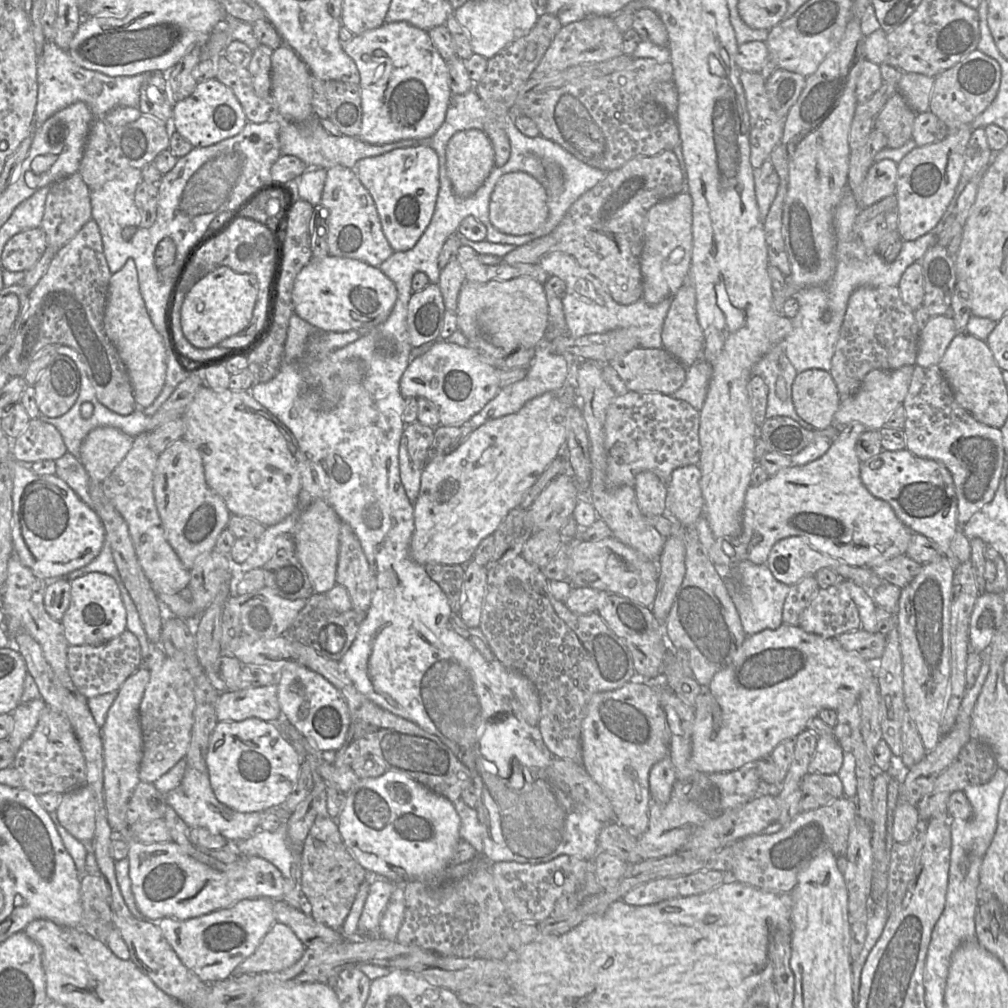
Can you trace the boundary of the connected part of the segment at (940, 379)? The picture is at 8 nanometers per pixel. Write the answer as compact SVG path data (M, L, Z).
M937 365L914 366L902 406L905 409L903 431L906 449L918 457L936 460L949 470L957 497L957 523L959 526L964 525L974 513L993 499L999 486L1005 456L1001 430L977 421L956 402L947 380Z

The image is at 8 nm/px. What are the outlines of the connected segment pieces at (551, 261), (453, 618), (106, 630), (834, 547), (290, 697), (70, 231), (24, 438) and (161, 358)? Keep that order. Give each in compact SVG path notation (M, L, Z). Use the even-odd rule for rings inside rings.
M560 251L552 252L542 257L539 264L549 276L557 276L566 283L566 294L562 300L551 290L545 290L548 304L548 328L544 342L565 334L581 337L618 328L637 327L640 328L637 348L662 347L661 330L671 299L665 299L658 304L648 304L641 297L632 304L619 304L613 300L603 283L579 265L571 255Z
M474 88L464 94L452 95L443 124L430 138L429 146L436 152L439 160L439 191L433 216L413 248L407 251L394 251L378 267L394 282L397 289L397 299L388 318L356 341L326 356L310 356L308 344L317 330L296 314L290 317L283 362L278 373L268 382L256 382L251 387L250 393L257 402L278 418L296 439L301 458L301 489L298 504L284 520L266 528L257 539L254 552L243 563L233 565L239 565L242 572L247 572L262 568L276 554L282 556L295 552L296 526L303 511L316 500L323 500L330 505L341 522L347 523L354 531L372 574L371 604L353 643L338 661L357 690L381 708L410 720L426 732L436 735L442 742L442 737L445 737L462 748L473 749L474 773L471 777L473 786L477 789L476 812L483 826L481 855L489 863L515 861L539 864L560 855L588 861L592 860L599 851L598 835L605 824L593 811L568 797L560 788L547 780L546 771L554 756L545 745L538 727L526 722L523 709L508 686L507 668L496 658L480 628L465 625L459 615L451 610L442 589L410 554L410 541L414 531L414 506L409 501L400 479L398 454L401 435L406 425L402 420L404 397L400 392L399 384L410 362L412 350L408 334L407 307L414 292L411 287L413 275L416 272L424 272L431 283L438 283L441 249L449 236L458 233L461 221L467 216L473 216L486 226L487 241L520 247L551 233L560 224L572 204L608 174L606 171L581 162L560 145L541 135L525 136L515 126L513 118L510 118L505 128L511 147L508 161L502 167L494 167L473 195L466 198L459 197L454 193L445 165L446 146L450 138L459 131L472 128L483 130L486 117L487 107ZM547 162L556 162L562 168L564 185L558 196L549 195L548 217L544 224L535 232L521 236L500 232L489 219L490 197L498 179L503 174L522 171L533 176L544 187L544 165ZM346 359L360 359L365 363L365 375L360 382L343 385L343 381L336 376L338 365ZM303 392L319 394L324 400L324 408L312 410L302 406ZM513 760L519 763L524 776L524 785L518 789L506 784L510 763Z
M90 572L71 580L70 586L70 604L60 621L69 645L101 645L126 630L126 609L115 579L107 574Z
M856 421L837 427L838 435L823 456L803 466L785 467L775 475L769 476L759 486L750 485L747 488L742 511L742 531L739 536L717 538L713 535L705 515L698 519L691 529L696 532L703 552L719 572L731 564L745 560L757 565L765 564L774 544L791 536L803 537L819 552L840 559L851 566L872 568L888 559L905 555L914 532L898 519L888 502L872 495L860 478L861 461L857 457L855 446L866 427ZM724 539L733 547L733 556L728 556L723 550Z
M297 663L287 664L278 674L277 696L282 716L319 751L337 751L350 725L350 712L342 693L322 675Z
M78 173L69 175L51 185L46 197L41 223L41 228L46 236L47 246L59 250L91 219L91 189Z
M30 419L26 430L17 438L11 439L11 452L19 462L32 464L39 460L57 460L62 457L67 448L60 432L51 424L41 419Z
M128 259L122 269L110 277L103 325L107 337L116 347L127 369L137 406L150 406L165 383L166 347L147 313L133 259Z

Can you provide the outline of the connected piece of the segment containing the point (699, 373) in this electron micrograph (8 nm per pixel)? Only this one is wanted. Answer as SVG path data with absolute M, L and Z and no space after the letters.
M699 360L686 368L686 378L683 385L671 396L690 404L700 411L703 407L712 367L704 360Z

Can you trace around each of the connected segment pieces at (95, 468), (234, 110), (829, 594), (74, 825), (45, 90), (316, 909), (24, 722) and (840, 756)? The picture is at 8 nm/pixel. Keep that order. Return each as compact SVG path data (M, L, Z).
M97 427L83 440L79 460L90 480L102 482L130 451L133 438L114 427Z
M217 79L198 82L187 98L173 104L172 129L193 147L207 147L236 136L248 122L233 91Z
M840 580L826 589L819 589L815 598L802 612L798 626L808 633L817 634L824 638L836 638L842 633L861 629L861 621L850 592Z
M87 785L63 794L54 813L72 837L83 845L92 841L95 833L96 799Z
M47 40L43 51L37 57L38 95L34 124L41 125L56 112L75 102L84 102L91 110L94 119L103 118L116 107L138 108L140 90L151 73L134 76L108 76L101 72L88 70L78 65L71 56L51 40Z
M316 815L301 853L301 891L312 906L314 920L340 930L367 873L346 847L336 819Z
M35 699L30 702L20 703L18 707L11 713L14 725L8 740L13 747L15 753L34 732L41 711L46 703L41 699Z
M818 737L815 754L808 773L834 775L839 773L844 760L844 751L834 737Z

